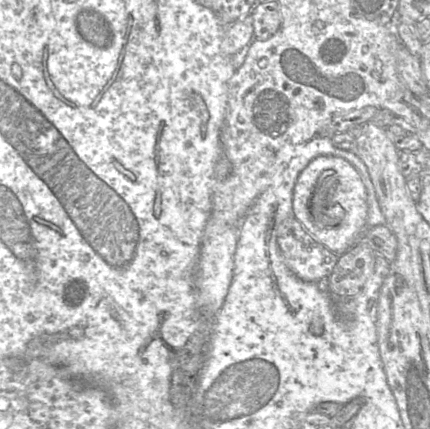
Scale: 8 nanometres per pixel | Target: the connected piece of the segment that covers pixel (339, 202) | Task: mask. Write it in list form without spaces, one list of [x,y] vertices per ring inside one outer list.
[[[318,156],[299,174],[293,190],[293,213],[318,242],[337,255],[348,251],[363,234],[367,193],[357,170],[344,158]]]

